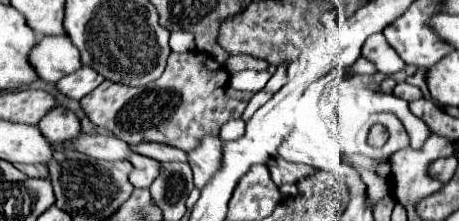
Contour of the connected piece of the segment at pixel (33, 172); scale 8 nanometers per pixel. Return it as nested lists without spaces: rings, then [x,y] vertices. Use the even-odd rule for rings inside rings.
[[[16,164],[16,168],[20,172],[24,172],[26,176],[30,178],[48,178],[48,168],[44,164],[38,164],[38,166],[28,166],[28,164]]]

